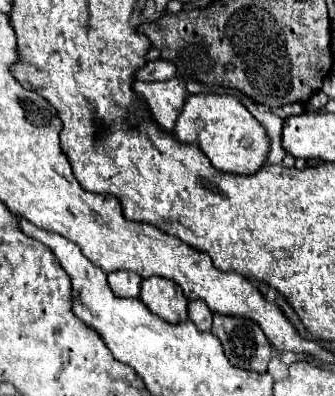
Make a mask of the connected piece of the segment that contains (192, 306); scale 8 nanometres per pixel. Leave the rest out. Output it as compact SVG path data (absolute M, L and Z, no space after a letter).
M191 300L189 302L189 320L203 332L211 330L211 318L213 312L207 308L207 304L203 300Z

